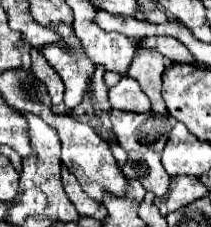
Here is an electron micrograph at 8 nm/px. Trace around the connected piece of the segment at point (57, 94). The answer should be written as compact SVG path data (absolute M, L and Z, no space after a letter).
M32 48L30 56L32 56L32 72L34 72L34 76L46 86L46 92L52 98L52 112L54 114L66 114L64 84L62 84L60 76L54 72L54 68L50 68L46 58L36 48Z

